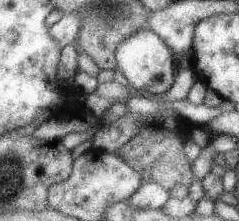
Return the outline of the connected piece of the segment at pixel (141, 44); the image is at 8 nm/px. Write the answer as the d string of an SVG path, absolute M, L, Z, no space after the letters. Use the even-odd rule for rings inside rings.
M138 29L130 36L123 38L114 51L116 69L127 79L129 85L137 91L148 94L163 95L173 85L177 66L170 49L148 29Z

